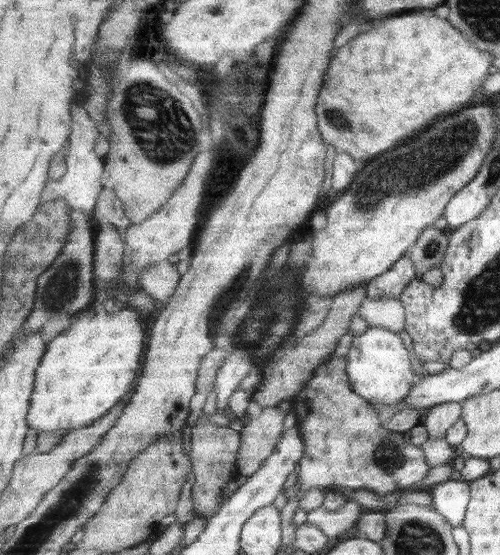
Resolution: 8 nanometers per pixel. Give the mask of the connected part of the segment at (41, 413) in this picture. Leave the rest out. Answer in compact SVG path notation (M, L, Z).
M120 305L110 313L106 313L100 309L95 309L95 311L87 310L85 313L77 313L74 317L72 317L70 326L60 332L48 343L47 351L42 357L42 364L37 368L35 391L32 395L29 415L27 415L27 423L29 424L29 427L31 429L35 429L37 433L41 431L61 431L61 429L76 430L86 428L96 420L105 416L107 412L111 411L115 407L115 405L127 400L133 392L135 381L138 379L137 377L140 376L141 368L139 367L142 367L142 363L139 359L143 357L143 351L145 351L145 341L147 341L147 337L145 337L145 325L143 325L143 320L146 315L147 314L139 312L131 306Z

